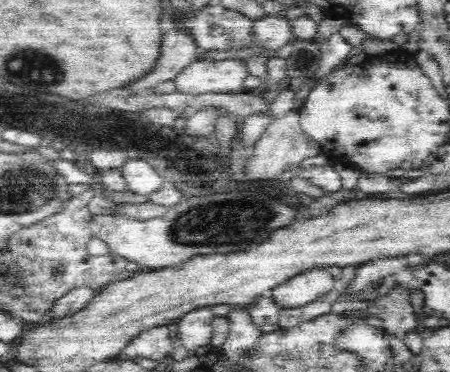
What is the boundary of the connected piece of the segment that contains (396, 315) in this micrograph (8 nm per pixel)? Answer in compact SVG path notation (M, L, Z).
M393 285L387 297L379 297L371 301L369 313L381 317L385 331L399 341L403 341L407 333L411 333L417 327L419 321L417 315L413 313L409 293L405 289L395 289Z

